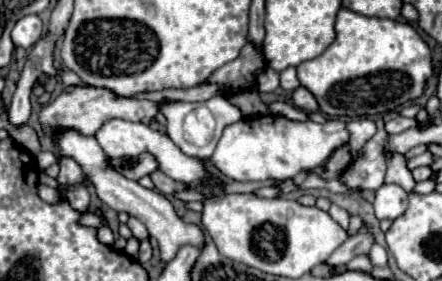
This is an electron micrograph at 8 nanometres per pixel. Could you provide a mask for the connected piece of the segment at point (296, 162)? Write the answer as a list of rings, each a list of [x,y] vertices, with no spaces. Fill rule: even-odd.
[[[259,116],[245,118],[227,126],[223,132],[211,162],[227,178],[239,182],[261,182],[261,180],[287,180],[299,172],[311,172],[317,166],[323,166],[327,158],[349,142],[347,124],[341,120],[325,120],[321,124],[305,120],[295,122],[283,116]]]

